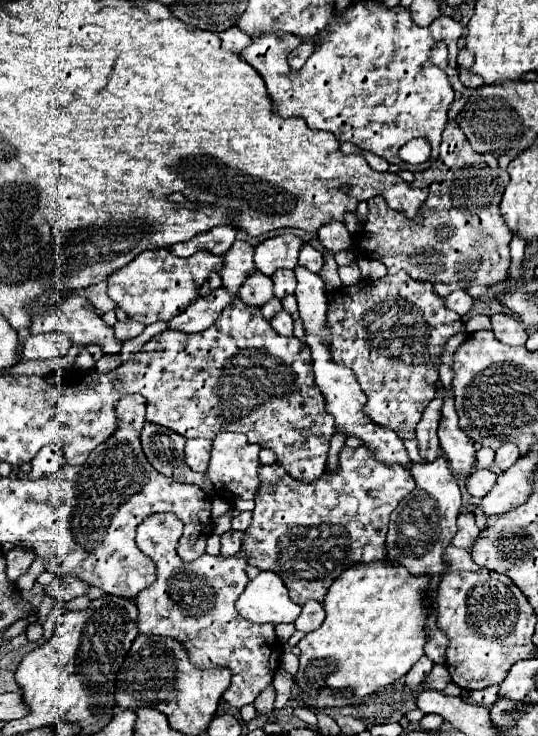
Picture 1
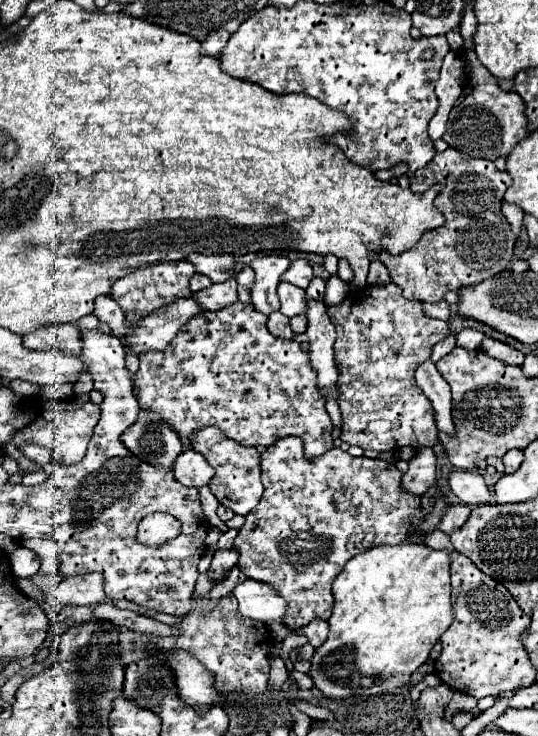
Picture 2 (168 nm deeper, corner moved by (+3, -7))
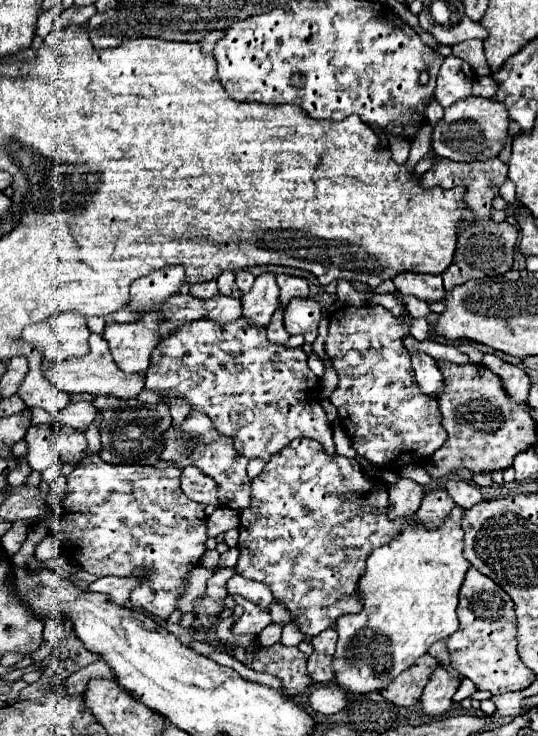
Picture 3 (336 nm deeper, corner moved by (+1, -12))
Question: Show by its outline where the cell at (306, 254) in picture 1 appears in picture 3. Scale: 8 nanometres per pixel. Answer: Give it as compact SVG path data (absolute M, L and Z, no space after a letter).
M279 274L277 276L277 284L281 288L281 306L285 306L287 300L293 298L293 296L301 296L301 298L309 296L309 286L307 286L305 278L289 276L289 274Z

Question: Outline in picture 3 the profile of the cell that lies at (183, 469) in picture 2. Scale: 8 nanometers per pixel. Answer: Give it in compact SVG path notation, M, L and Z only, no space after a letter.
M185 466L183 468L181 488L189 498L193 498L201 504L215 504L215 506L219 504L217 502L217 484L215 484L215 480L205 476L195 466Z

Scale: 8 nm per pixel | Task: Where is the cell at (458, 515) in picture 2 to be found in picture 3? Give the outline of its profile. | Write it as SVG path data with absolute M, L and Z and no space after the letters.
M433 490L425 494L421 508L415 512L415 518L427 528L439 528L455 506L455 500L445 490Z

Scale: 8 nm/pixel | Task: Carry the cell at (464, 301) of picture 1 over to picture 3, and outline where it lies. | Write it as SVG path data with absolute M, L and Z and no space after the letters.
M395 294L399 296L399 300L407 306L407 312L413 316L413 318L427 318L431 314L431 308L427 302L423 300L415 300L413 296L401 296L401 294Z

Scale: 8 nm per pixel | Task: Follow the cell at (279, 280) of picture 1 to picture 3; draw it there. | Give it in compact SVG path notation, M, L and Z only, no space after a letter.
M291 298L285 310L285 328L289 334L305 334L317 330L321 320L321 306L313 298Z

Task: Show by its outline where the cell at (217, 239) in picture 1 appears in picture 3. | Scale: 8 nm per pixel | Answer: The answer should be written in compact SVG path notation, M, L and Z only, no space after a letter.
M231 270L221 272L221 276L217 278L217 284L219 284L219 294L233 296L233 298L241 298L241 296L243 296L243 294L239 292L237 284L235 284L235 272L231 272Z

